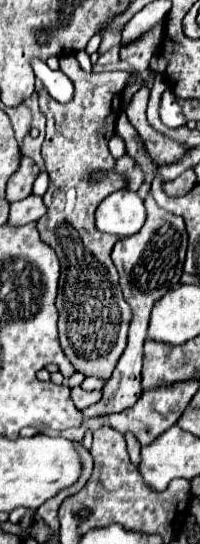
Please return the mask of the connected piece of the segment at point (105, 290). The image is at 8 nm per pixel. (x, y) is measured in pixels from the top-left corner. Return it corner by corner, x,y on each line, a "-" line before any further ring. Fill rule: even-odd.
74,55
60,57
60,71
74,83
74,97
70,103
58,103
46,89
38,91
40,111
48,119
42,157
50,175
50,187
44,195
48,211
38,219
36,227
40,239
56,251
62,263
56,307
60,313
58,329
64,355
78,373
108,379
126,347
132,309
122,297
118,271
110,259
110,251
118,237
96,229
94,211
102,199
128,185
126,179
114,173
116,161
108,151
108,139
114,133
114,123
120,113
118,99
130,75
126,71
86,73
80,69
-
96,171
100,171
102,177
92,181
-
68,193
74,193
72,201
68,201

